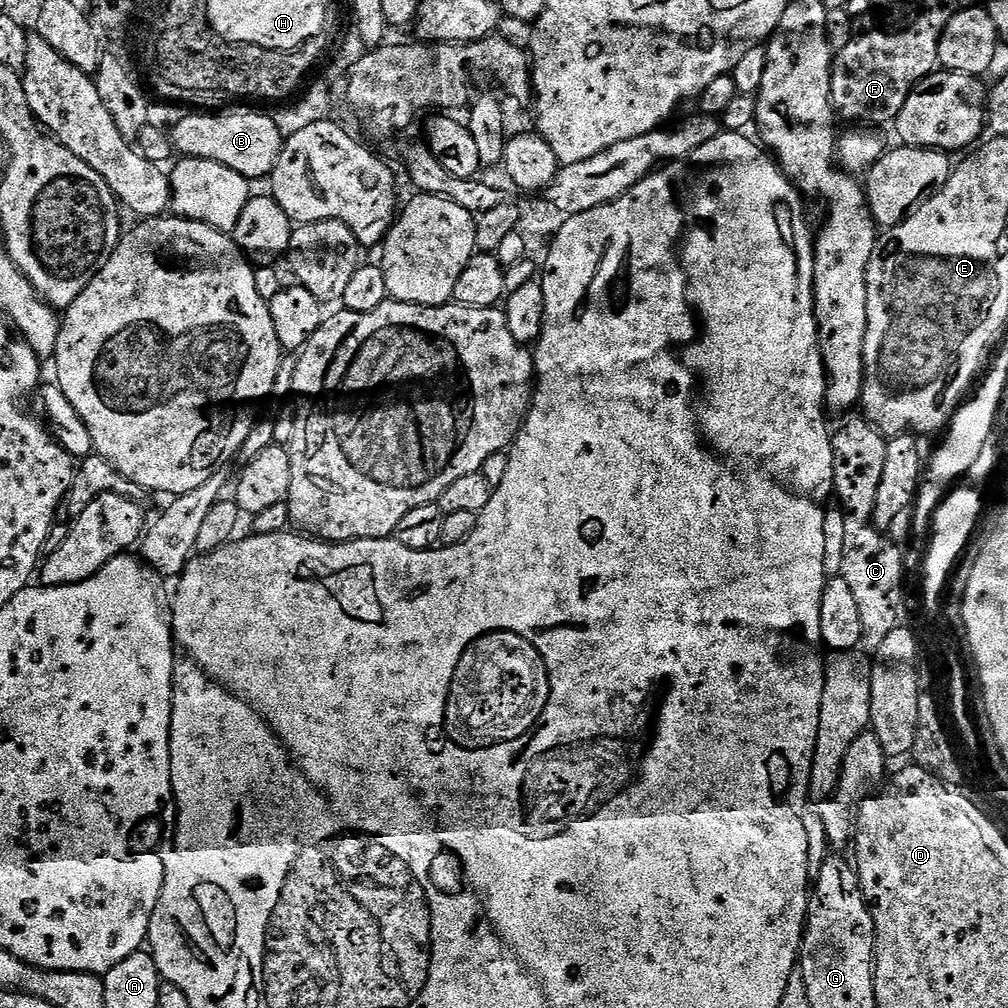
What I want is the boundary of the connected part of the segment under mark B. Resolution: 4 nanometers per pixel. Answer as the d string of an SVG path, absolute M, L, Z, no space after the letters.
M196 114L186 116L174 128L172 142L175 149L184 156L202 157L203 160L218 161L249 180L264 179L276 167L283 148L284 137L279 123L264 114Z

